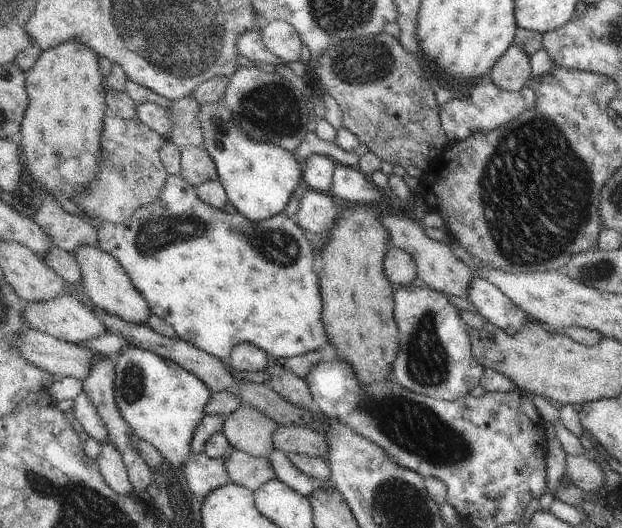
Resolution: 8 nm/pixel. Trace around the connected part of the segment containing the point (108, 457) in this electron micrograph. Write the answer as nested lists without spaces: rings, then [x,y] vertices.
[[[107,441],[101,445],[102,453],[97,463],[106,484],[108,484],[116,494],[130,495],[133,492],[133,488],[132,484],[130,484],[126,464],[124,464],[120,452]]]

